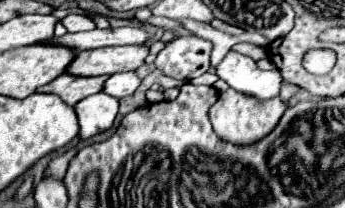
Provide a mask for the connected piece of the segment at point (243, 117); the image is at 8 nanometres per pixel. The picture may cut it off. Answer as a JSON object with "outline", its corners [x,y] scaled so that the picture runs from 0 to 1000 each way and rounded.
{"outline":[[[664,423],[664,433],[635,452],[635,481],[606,529],[606,567],[612,567],[623,644],[641,673],[670,683],[681,702],[693,702],[693,692],[722,702],[722,692],[739,692],[757,663],[768,663],[803,606],[803,587],[814,577],[820,538],[826,538],[826,500],[814,490],[814,471],[786,471],[786,481],[757,490],[745,471],[704,462],[704,452],[693,452],[693,442]]]}

